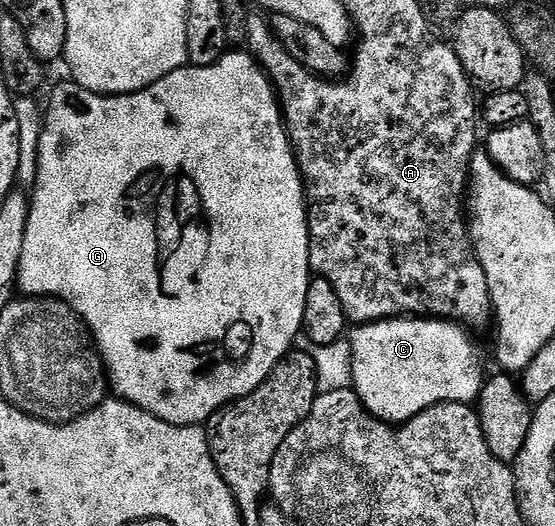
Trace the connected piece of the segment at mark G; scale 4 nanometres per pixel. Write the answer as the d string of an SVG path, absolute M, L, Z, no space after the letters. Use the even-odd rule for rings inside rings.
M230 50L212 66L177 68L172 74L160 78L152 86L139 92L129 92L123 96L100 96L97 92L90 92L73 82L58 84L50 92L50 105L44 108L44 120L45 116L46 125L43 126L43 132L38 136L38 173L34 176L34 196L32 192L29 197L30 217L28 218L28 230L24 234L24 254L20 254L20 270L18 271L16 288L19 288L22 291L19 293L26 298L48 296L60 299L86 323L87 328L92 330L94 343L108 373L109 387L113 391L115 388L118 391L115 393L126 403L135 404L137 408L143 408L145 412L151 412L153 416L169 424L205 425L211 414L217 412L218 409L226 407L233 400L240 399L241 396L247 396L249 392L255 392L268 378L271 370L286 357L287 352L295 347L294 339L299 339L302 331L304 298L308 298L308 286L312 279L310 221L302 173L298 170L298 161L294 159L294 151L290 149L290 139L286 136L286 125L282 118L282 109L278 103L274 85L270 83L266 73L255 62L249 51Z

